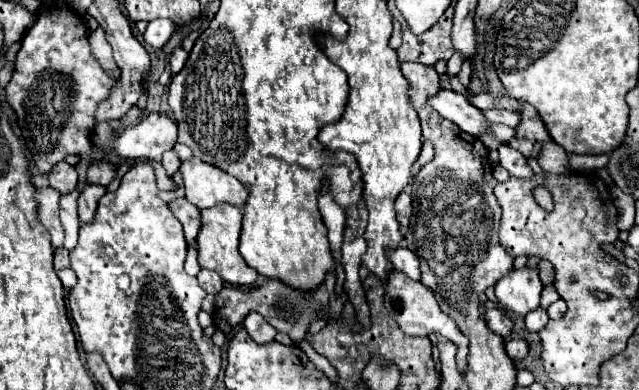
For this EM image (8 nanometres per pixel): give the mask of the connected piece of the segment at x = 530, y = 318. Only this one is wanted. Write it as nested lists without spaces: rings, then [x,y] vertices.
[[[537,308],[535,312],[529,312],[525,316],[525,326],[529,332],[541,332],[547,326],[547,322],[549,322],[549,318],[543,308]]]

